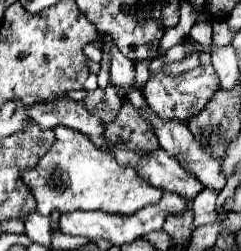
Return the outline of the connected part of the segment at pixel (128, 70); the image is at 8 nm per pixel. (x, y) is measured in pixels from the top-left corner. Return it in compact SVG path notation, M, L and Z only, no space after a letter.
M110 45L110 81L116 87L130 85L134 77L134 63L130 59L124 59L120 49L116 45Z

